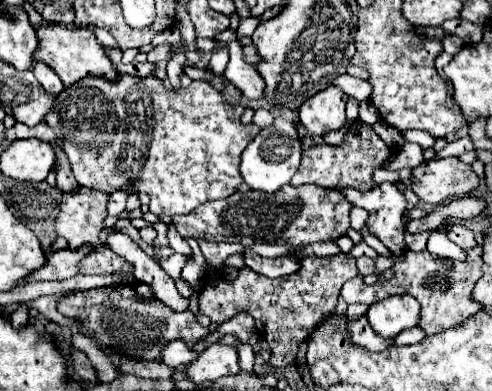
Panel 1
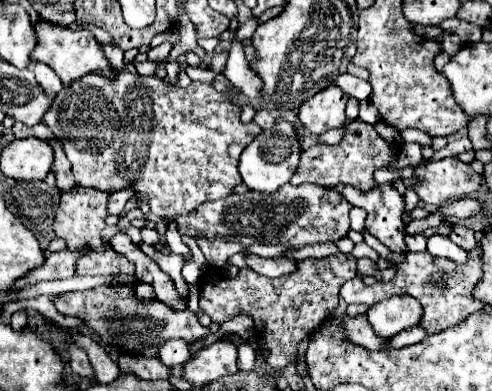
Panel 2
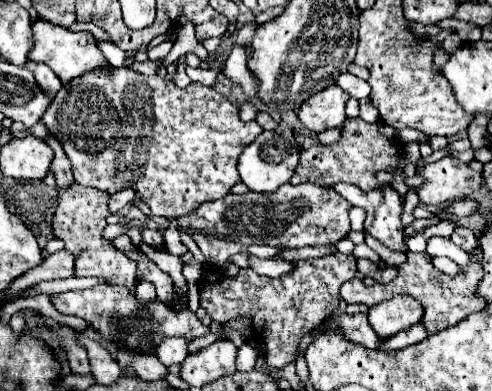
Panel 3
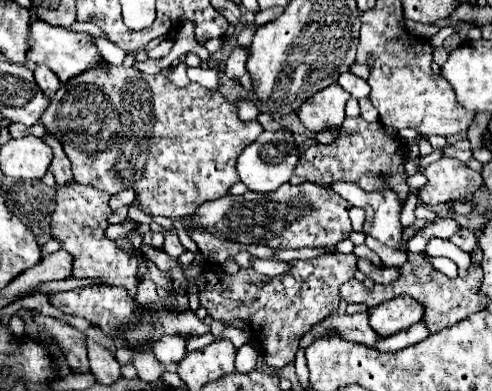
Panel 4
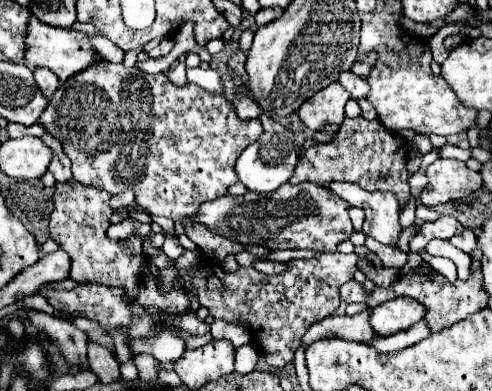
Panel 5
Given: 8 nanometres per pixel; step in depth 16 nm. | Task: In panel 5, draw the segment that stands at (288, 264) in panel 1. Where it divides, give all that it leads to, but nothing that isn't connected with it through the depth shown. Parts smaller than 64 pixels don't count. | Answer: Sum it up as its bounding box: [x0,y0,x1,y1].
[254,260,286,274]

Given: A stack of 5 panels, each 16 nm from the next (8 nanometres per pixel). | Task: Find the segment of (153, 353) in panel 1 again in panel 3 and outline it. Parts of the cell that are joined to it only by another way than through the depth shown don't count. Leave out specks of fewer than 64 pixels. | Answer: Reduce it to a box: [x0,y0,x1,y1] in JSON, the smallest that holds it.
[52,284,210,350]

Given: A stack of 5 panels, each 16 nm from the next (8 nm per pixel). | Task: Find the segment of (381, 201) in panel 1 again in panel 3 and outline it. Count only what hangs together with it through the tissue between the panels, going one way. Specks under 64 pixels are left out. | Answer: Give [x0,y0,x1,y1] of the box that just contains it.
[332,184,406,252]

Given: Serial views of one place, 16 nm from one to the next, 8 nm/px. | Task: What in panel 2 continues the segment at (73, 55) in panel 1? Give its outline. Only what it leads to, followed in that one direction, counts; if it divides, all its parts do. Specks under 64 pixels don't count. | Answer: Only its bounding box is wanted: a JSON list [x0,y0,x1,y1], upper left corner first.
[30,22,112,86]

